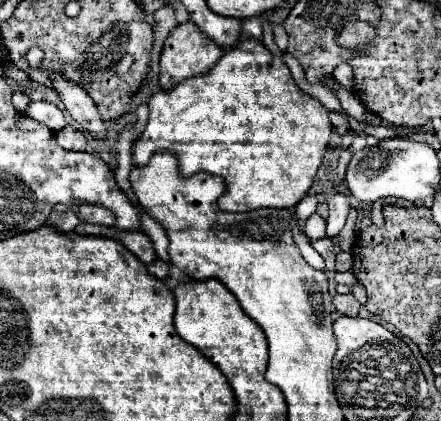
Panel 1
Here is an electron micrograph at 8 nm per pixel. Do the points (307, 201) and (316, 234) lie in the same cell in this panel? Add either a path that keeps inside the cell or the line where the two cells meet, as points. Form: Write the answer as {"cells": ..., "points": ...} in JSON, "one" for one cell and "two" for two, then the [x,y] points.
{"cells":"two","points":[[301,227],[304,227],[305,221],[312,214],[316,213]]}

